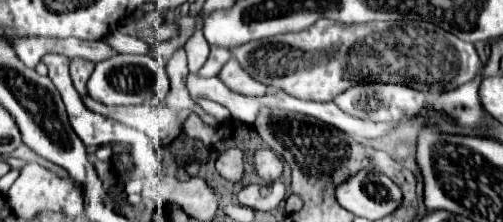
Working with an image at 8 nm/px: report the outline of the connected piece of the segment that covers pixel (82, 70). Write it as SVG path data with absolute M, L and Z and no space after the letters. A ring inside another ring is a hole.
M73 58L71 60L71 80L73 80L73 86L75 90L83 96L87 94L87 78L91 76L93 72L93 66L89 60L83 60L83 58Z

